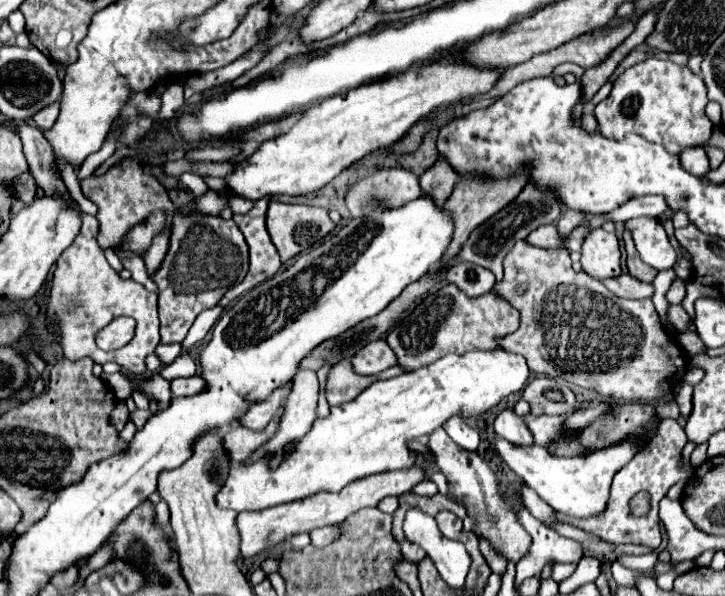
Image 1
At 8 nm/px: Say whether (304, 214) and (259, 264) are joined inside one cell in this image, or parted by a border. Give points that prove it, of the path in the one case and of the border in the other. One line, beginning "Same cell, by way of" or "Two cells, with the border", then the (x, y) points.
Two cells, with the border (273, 200), (269, 204), (265, 220), (269, 236), (272, 238), (272, 243), (276, 246), (284, 265)

